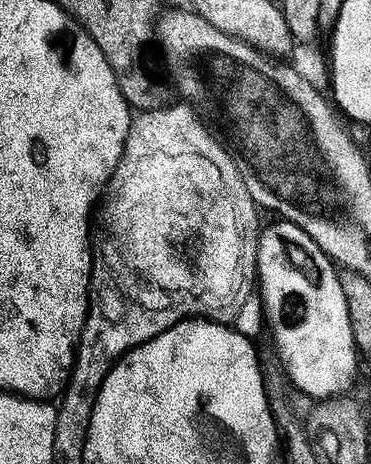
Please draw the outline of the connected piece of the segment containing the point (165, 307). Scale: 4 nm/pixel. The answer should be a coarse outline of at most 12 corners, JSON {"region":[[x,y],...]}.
{"region":[[187,103],[137,112],[59,402],[254,297],[261,210]]}

